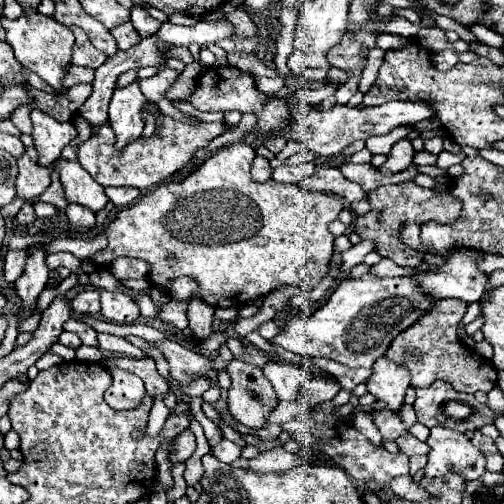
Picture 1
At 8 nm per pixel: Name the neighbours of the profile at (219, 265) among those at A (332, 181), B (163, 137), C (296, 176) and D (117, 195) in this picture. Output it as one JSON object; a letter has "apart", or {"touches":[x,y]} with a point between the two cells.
{"A":{"touches":[322,192]},"B":{"touches":[156,186]},"C":{"touches":[284,182]},"D":{"touches":[135,201]}}

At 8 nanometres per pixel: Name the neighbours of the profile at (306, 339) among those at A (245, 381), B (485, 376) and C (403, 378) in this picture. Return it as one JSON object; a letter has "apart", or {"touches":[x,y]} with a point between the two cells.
{"A":"apart","B":{"touches":[408,327]},"C":{"touches":[376,359]}}

